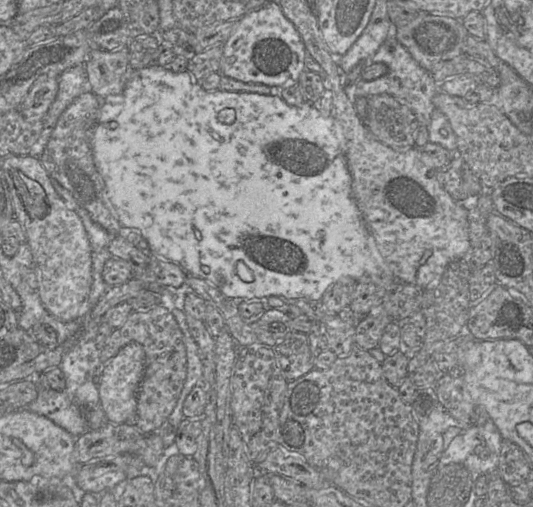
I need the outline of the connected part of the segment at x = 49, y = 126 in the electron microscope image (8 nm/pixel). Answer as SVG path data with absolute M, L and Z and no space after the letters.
M83 64L66 69L58 76L58 93L43 120L43 130L31 150L39 158L43 153L56 122L65 109L81 94L92 91Z

